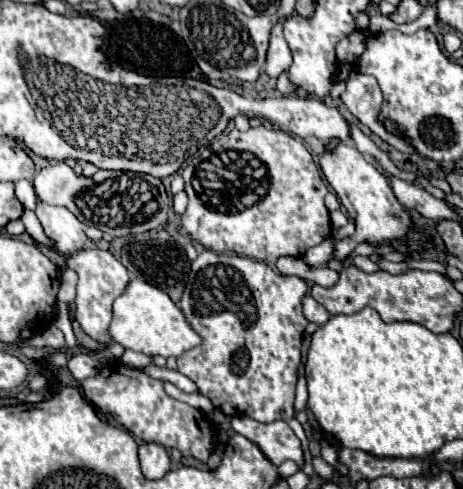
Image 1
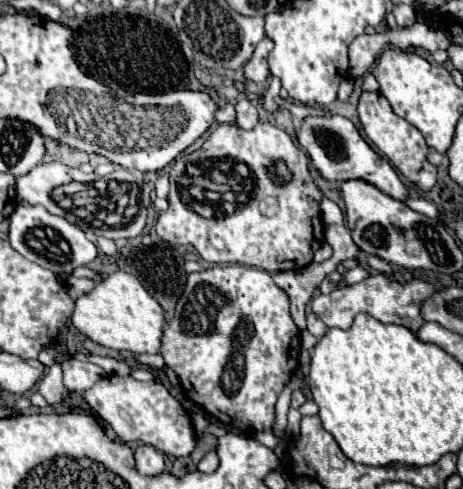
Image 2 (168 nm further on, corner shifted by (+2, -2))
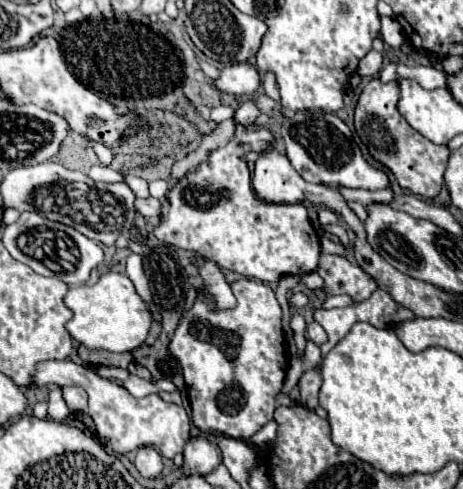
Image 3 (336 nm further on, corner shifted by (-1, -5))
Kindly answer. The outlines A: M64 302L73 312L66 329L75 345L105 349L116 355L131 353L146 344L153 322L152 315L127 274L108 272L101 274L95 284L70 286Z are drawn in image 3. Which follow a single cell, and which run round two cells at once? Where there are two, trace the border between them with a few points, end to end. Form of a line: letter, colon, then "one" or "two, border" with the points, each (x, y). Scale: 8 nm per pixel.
A: one

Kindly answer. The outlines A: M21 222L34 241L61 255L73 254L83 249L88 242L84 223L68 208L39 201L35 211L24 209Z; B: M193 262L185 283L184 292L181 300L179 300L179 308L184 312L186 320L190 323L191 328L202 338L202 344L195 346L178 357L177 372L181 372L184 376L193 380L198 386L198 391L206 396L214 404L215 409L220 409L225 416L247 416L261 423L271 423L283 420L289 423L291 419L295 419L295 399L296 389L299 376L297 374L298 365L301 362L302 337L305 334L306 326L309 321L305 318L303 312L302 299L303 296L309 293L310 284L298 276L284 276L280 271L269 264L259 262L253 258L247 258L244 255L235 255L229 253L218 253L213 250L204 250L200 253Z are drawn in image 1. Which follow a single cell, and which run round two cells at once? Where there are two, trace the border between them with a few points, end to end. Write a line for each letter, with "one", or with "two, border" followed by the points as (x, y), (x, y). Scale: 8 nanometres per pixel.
A: two, border (35, 211), (34, 215), (41, 224), (43, 232), (59, 251)
B: one

